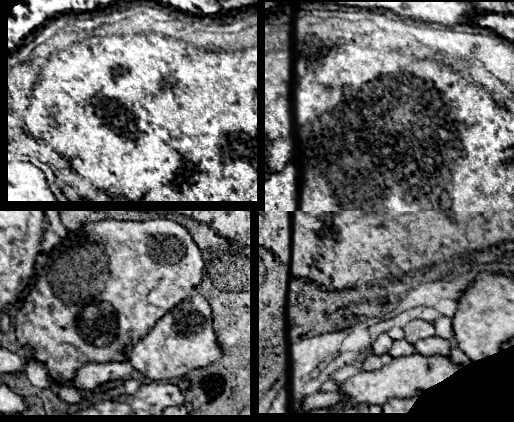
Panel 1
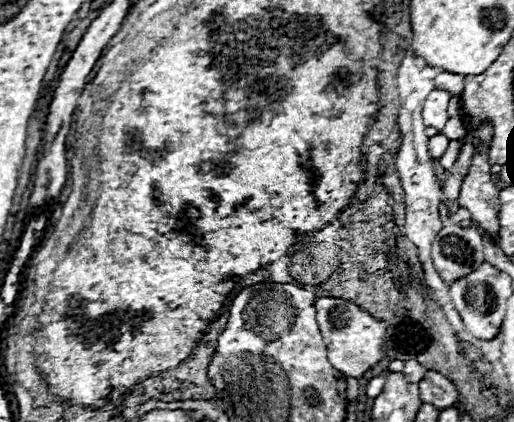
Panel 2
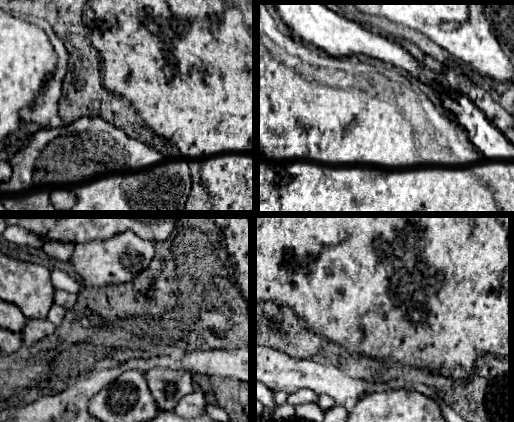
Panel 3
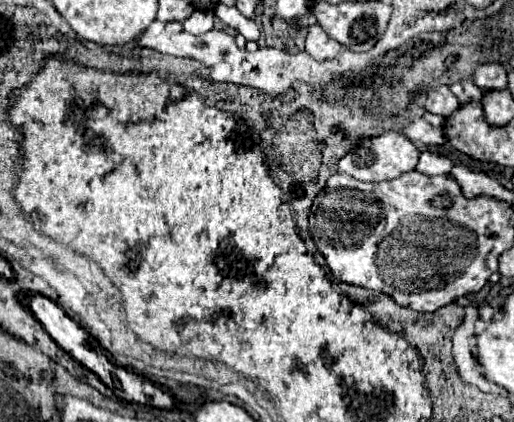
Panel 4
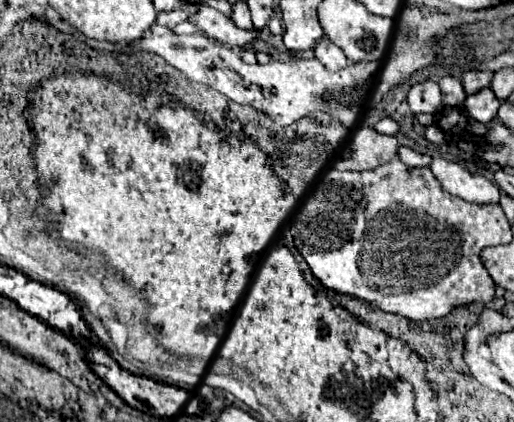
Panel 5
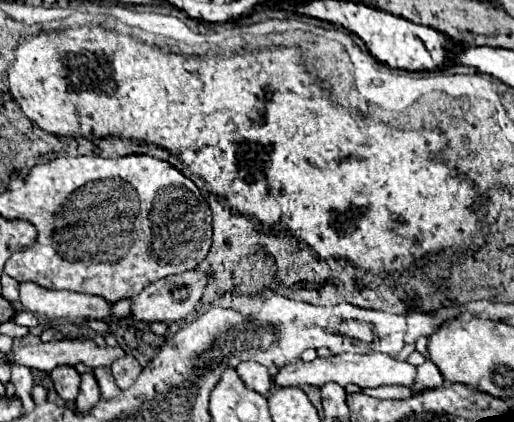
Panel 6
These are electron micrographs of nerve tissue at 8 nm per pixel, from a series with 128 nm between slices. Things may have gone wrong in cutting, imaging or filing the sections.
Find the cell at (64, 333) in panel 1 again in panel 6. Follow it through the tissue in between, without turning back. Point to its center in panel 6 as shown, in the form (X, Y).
(111, 227)

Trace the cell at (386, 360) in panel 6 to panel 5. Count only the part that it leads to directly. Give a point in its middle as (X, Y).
(213, 22)

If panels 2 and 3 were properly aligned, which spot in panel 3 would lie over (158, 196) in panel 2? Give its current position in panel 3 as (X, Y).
(300, 142)

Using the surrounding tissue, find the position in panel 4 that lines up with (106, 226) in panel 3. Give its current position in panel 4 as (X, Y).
(395, 185)

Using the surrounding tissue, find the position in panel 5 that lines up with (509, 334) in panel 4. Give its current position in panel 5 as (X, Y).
(510, 337)

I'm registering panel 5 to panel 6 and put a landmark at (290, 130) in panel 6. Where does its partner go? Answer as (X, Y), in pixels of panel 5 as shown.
(212, 283)

